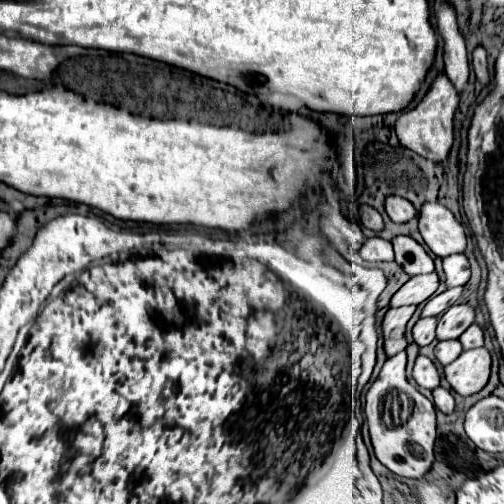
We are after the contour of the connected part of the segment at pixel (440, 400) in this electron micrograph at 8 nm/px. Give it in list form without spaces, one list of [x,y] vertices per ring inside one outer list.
[[[436,388],[434,392],[434,402],[436,402],[436,406],[444,412],[444,414],[452,414],[454,412],[454,398],[452,398],[452,394],[446,390],[446,388]]]

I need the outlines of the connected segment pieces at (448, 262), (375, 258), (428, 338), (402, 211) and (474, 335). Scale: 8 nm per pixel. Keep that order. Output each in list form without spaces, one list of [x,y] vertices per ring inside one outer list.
[[[452,254],[444,258],[444,272],[446,272],[446,286],[464,286],[470,280],[470,262],[464,254]]]
[[[368,238],[360,250],[360,256],[366,262],[390,262],[394,260],[392,244],[382,238]]]
[[[420,318],[412,330],[412,336],[414,336],[414,342],[422,348],[422,346],[428,346],[436,334],[436,318]]]
[[[388,196],[384,206],[386,206],[386,214],[390,216],[392,222],[404,224],[404,222],[410,222],[412,218],[416,218],[416,208],[406,198]]]
[[[472,324],[460,338],[464,350],[470,350],[470,348],[480,348],[484,346],[484,334],[482,334],[482,328],[478,324]]]

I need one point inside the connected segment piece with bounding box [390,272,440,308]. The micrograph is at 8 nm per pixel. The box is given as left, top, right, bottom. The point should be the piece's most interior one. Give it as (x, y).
(418, 289)

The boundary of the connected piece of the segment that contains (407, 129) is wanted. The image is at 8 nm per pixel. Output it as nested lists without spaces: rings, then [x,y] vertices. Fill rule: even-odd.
[[[446,74],[438,76],[432,88],[428,90],[428,94],[422,98],[422,102],[416,108],[410,108],[398,114],[396,134],[400,144],[426,160],[432,160],[438,164],[446,162],[454,144],[454,114],[456,114],[458,102],[460,102],[458,92],[452,86],[452,82],[446,78]]]

